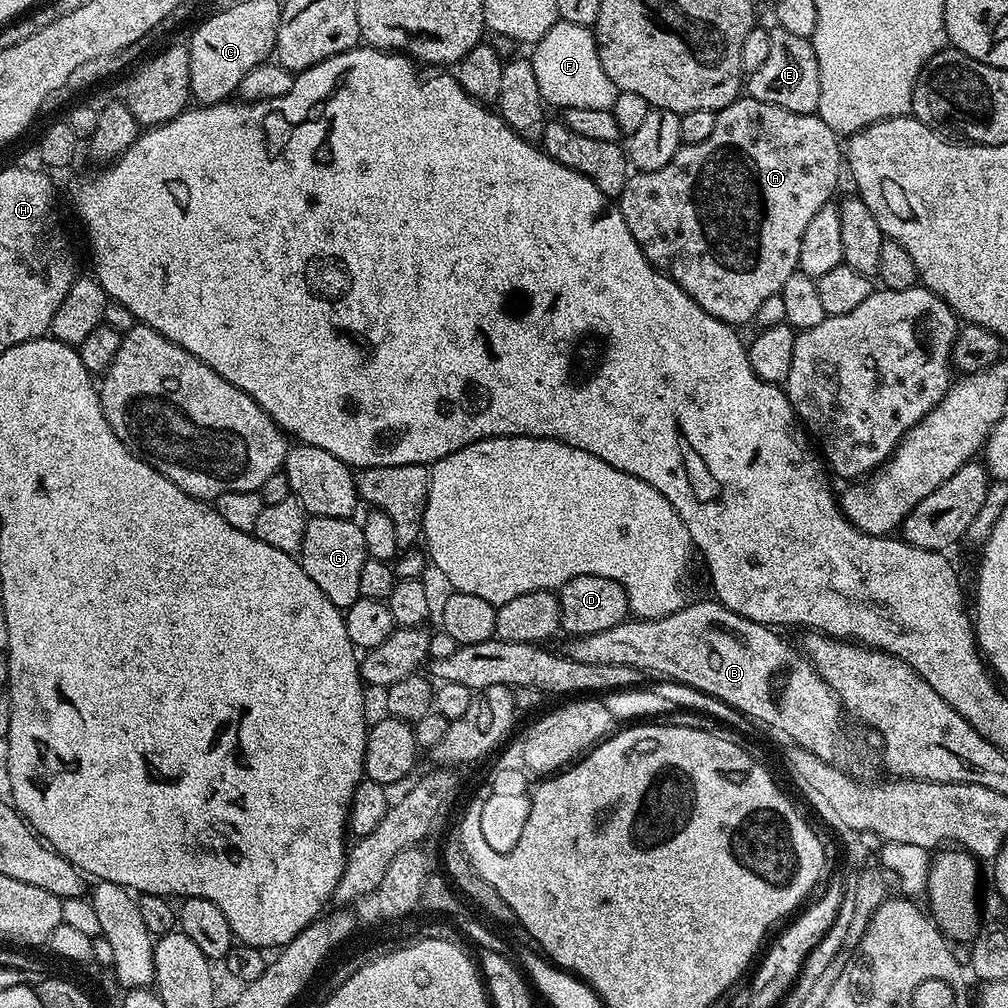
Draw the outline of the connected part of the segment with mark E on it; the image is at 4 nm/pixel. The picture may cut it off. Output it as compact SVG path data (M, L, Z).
M773 27L766 63L747 77L746 92L751 99L770 106L782 106L782 110L790 110L794 114L815 113L820 97L820 75L811 39L798 38L798 34L790 34L790 30Z

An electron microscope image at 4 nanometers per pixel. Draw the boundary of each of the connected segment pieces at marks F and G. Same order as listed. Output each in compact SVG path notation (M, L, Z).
M557 19L556 25L534 45L531 52L534 78L545 105L557 104L560 110L574 106L590 110L612 109L618 90L614 82L606 78L606 70L602 70L596 49L596 33L592 28Z
M312 516L306 526L306 534L302 538L302 546L298 559L302 570L310 574L311 580L318 585L318 590L334 602L334 606L347 610L352 603L361 599L358 590L362 562L369 560L366 550L366 538L363 527L355 524L355 519L343 516L342 518L326 518L325 516Z

